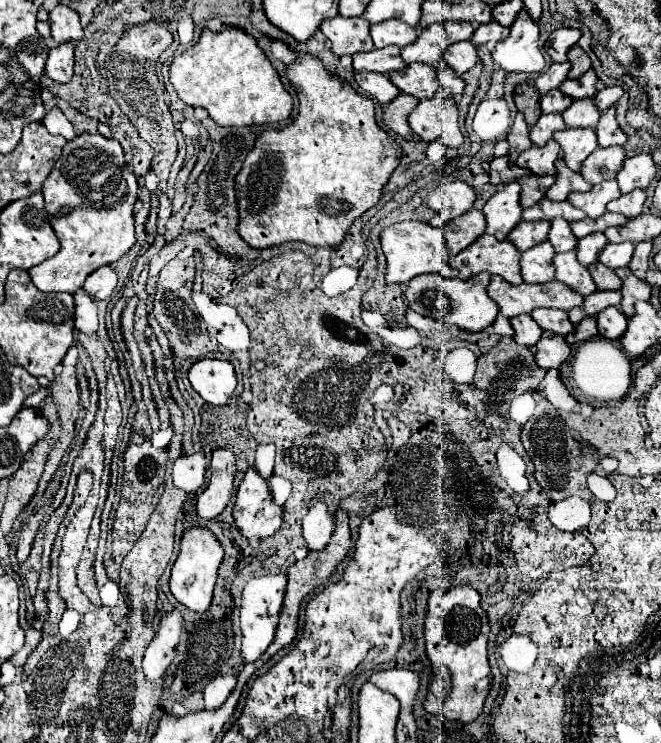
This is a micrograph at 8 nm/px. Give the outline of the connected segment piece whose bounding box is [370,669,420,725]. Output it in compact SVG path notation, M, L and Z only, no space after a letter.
M408 669L378 671L370 677L370 683L374 683L382 691L392 693L400 701L400 717L396 725L414 725L412 705L420 687L420 679L414 671Z

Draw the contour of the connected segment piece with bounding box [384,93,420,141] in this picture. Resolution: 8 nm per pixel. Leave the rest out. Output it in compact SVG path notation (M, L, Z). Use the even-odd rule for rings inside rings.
M400 93L400 97L396 97L392 103L388 103L384 107L384 123L388 125L388 129L392 129L396 135L408 139L408 141L418 141L420 137L414 135L412 137L412 129L408 125L408 115L410 111L418 105L418 99L414 99L412 95Z

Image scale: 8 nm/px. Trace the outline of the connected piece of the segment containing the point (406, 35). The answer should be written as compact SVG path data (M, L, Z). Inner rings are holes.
M390 19L380 25L372 25L370 35L372 35L374 47L380 49L386 45L398 45L398 47L410 45L416 41L418 31L416 31L416 27L410 27L408 23L404 23L400 19Z

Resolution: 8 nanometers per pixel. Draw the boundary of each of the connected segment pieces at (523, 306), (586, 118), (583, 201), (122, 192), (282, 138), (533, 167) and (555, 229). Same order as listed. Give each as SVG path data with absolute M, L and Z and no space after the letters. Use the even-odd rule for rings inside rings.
M492 277L488 285L488 297L498 305L504 317L516 317L520 313L532 313L538 307L552 307L570 311L584 303L576 291L560 281L548 281L542 285L510 285L502 277Z
M578 99L562 113L562 117L568 127L592 127L594 129L600 119L600 111L596 109L592 99Z
M610 179L610 181L604 181L604 183L594 185L592 191L588 191L588 193L576 193L576 191L570 193L570 195L568 195L568 201L570 201L574 207L582 209L588 217L596 219L596 217L604 215L604 213L606 213L606 205L608 205L610 201L618 199L620 195L622 195L622 193L620 193L620 189L618 189L618 183Z
M82 133L66 143L64 153L42 185L42 195L50 225L62 247L52 259L28 271L38 291L76 293L92 271L116 263L136 243L132 207L138 199L138 183L134 173L126 169L118 141L98 133Z
M296 53L296 63L288 65L288 79L298 93L300 111L288 127L264 131L236 175L238 233L254 249L276 247L288 241L304 241L314 247L338 247L350 225L380 201L384 185L402 159L402 151L378 127L372 101L358 95L350 83L328 73L318 57Z
M550 139L544 147L530 147L522 151L518 155L516 165L526 167L536 175L556 175L554 161L558 159L558 153L560 153L560 145L554 139Z
M552 219L550 221L550 233L548 233L548 241L552 243L556 253L564 253L564 251L572 251L578 243L578 239L572 235L570 223L564 219Z

